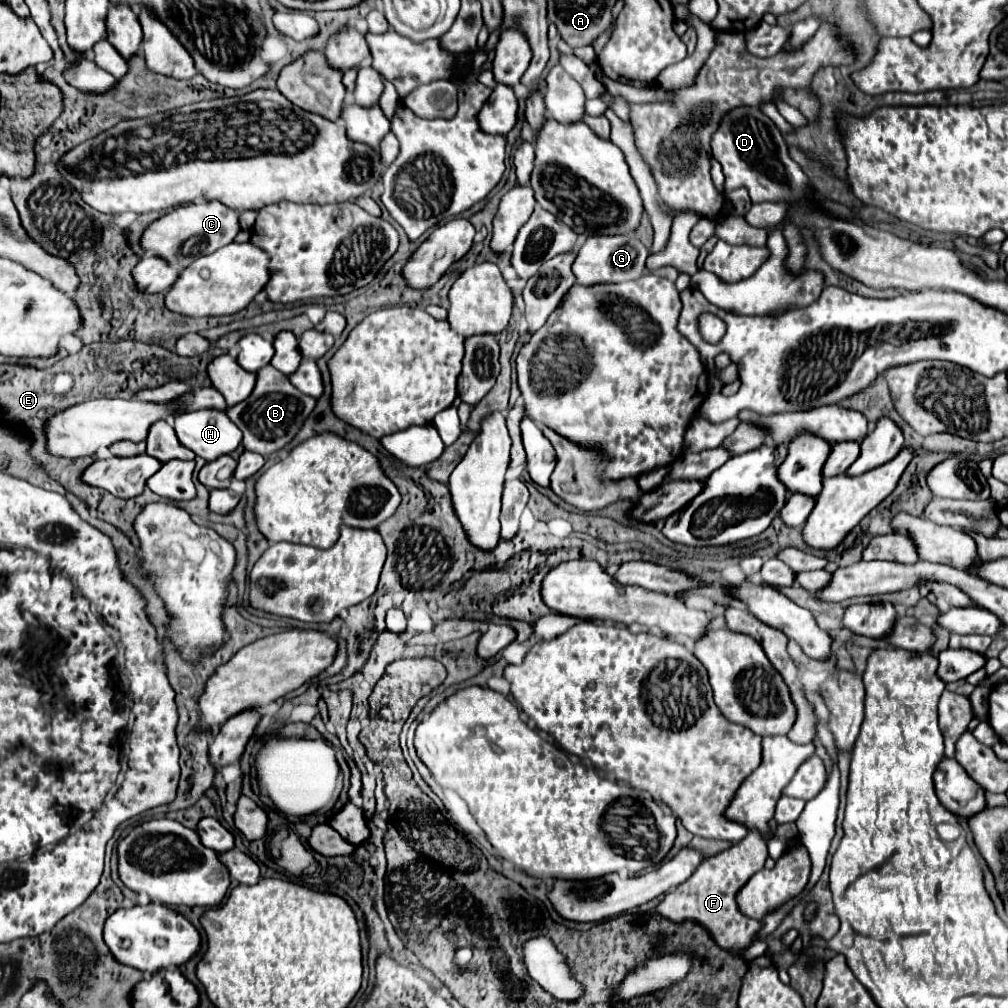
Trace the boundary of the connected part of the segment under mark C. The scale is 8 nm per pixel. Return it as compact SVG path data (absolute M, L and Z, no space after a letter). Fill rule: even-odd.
M211 200L211 202L203 202L203 204L183 204L183 206L173 208L171 212L167 212L165 216L161 216L159 220L151 222L145 228L139 244L145 252L153 252L155 256L163 258L169 266L179 266L181 264L181 268L185 268L187 262L191 262L193 258L213 254L215 250L231 244L233 238L237 236L237 232L239 232L237 212L223 206L221 202ZM187 240L199 242L197 254L189 254L189 252L183 250Z

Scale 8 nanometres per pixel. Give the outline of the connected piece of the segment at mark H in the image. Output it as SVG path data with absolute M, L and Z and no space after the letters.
M193 410L175 418L175 432L183 446L207 462L231 454L241 444L241 430L219 410Z

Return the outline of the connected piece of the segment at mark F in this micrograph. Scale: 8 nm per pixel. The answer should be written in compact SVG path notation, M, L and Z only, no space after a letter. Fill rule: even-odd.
M749 832L743 838L743 842L737 842L731 848L705 858L687 882L679 884L677 888L665 894L665 898L659 902L655 912L675 922L691 918L703 924L711 932L717 946L723 950L747 948L753 942L753 936L761 928L761 924L759 920L751 920L739 910L735 902L735 894L749 882L749 878L755 872L763 868L765 860L767 860L767 844L763 842L763 836Z

